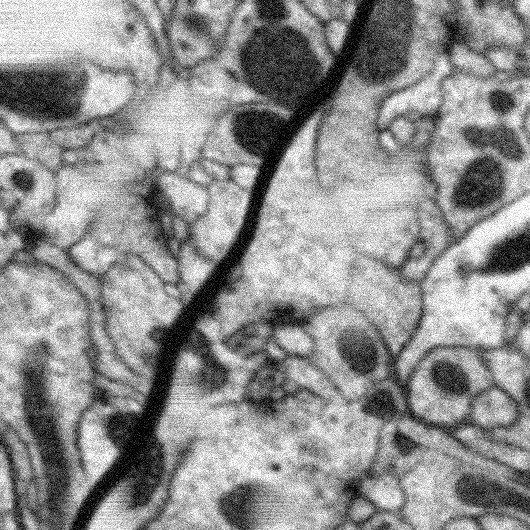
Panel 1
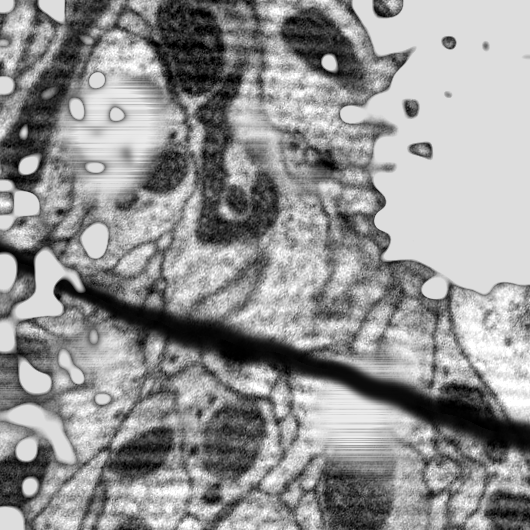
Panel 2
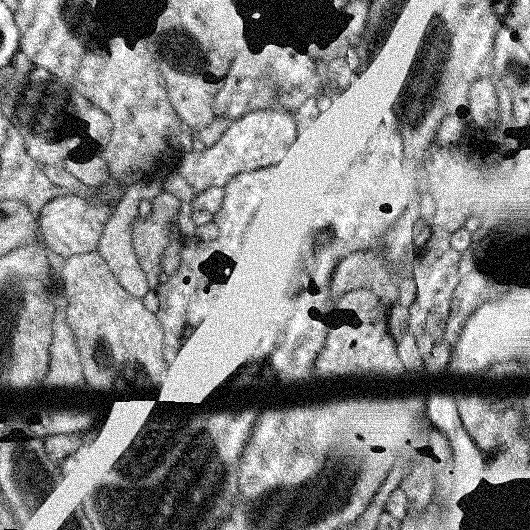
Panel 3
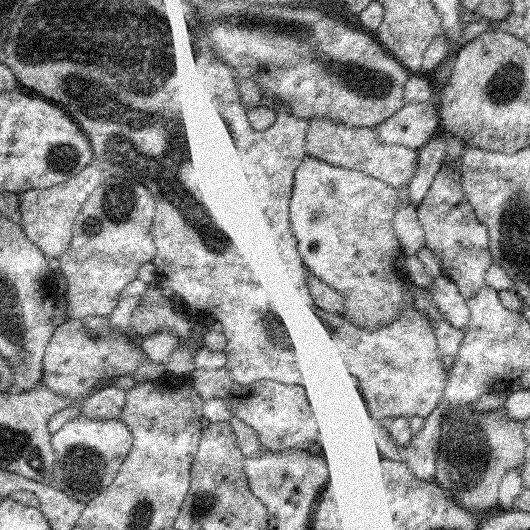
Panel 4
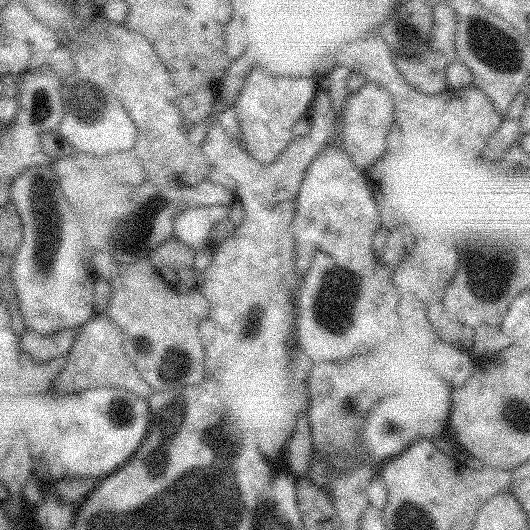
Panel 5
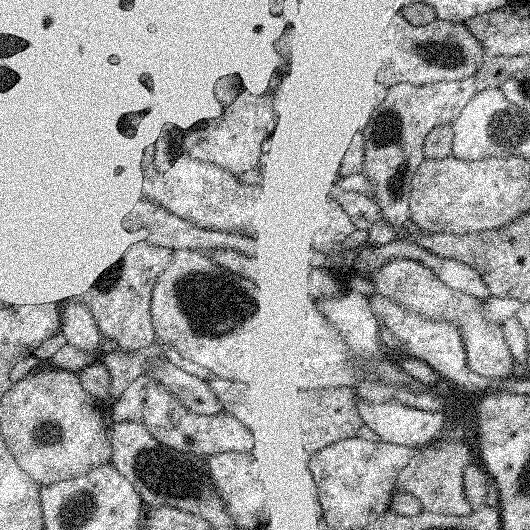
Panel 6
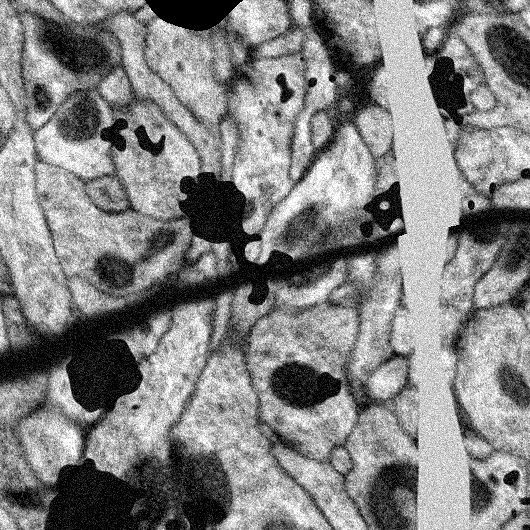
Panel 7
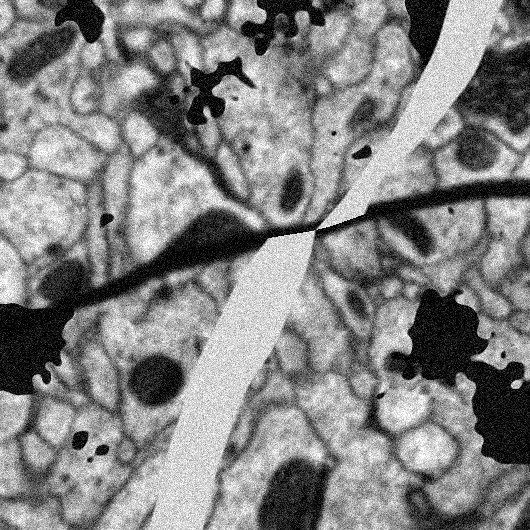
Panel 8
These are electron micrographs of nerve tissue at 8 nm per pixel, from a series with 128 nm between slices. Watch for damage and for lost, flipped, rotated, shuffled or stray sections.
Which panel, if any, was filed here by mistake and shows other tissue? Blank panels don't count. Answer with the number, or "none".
none

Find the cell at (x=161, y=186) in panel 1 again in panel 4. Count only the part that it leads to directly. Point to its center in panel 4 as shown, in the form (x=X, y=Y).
(x=149, y=107)

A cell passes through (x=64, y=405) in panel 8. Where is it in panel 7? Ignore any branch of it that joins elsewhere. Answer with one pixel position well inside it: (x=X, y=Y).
(x=410, y=407)

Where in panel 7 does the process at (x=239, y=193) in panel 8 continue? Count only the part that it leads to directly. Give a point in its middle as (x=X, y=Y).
(x=321, y=87)

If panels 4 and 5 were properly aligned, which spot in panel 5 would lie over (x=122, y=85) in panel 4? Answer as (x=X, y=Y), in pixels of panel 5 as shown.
(x=181, y=475)

